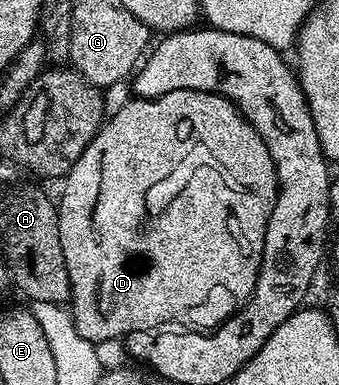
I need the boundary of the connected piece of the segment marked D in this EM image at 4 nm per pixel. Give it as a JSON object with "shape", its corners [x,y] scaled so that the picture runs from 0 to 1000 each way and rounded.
{"shape":[[[513,231],[501,242],[490,242],[463,257],[416,257],[389,252],[381,268],[366,268],[342,291],[322,296],[310,306],[292,345],[265,366],[265,377],[254,377],[254,387],[242,397],[242,408],[230,408],[230,418],[218,418],[218,429],[204,439],[195,462],[186,468],[189,499],[180,501],[177,517],[171,506],[171,595],[177,597],[177,623],[183,626],[183,668],[195,668],[195,709],[206,719],[206,740],[212,761],[206,769],[206,805],[230,865],[242,865],[242,875],[254,875],[268,891],[304,896],[327,881],[342,886],[363,883],[366,873],[395,865],[398,860],[457,860],[481,852],[487,844],[528,844],[543,855],[634,855],[649,842],[664,839],[681,818],[696,816],[732,777],[743,769],[743,753],[755,738],[755,714],[767,704],[767,681],[779,665],[779,587],[791,582],[791,566],[805,538],[814,535],[814,431],[796,408],[796,387],[785,387],[785,377],[773,366],[773,356],[749,335],[749,325],[723,309],[717,294],[687,273],[661,247],[637,247],[625,236],[575,236],[572,231]]]}

